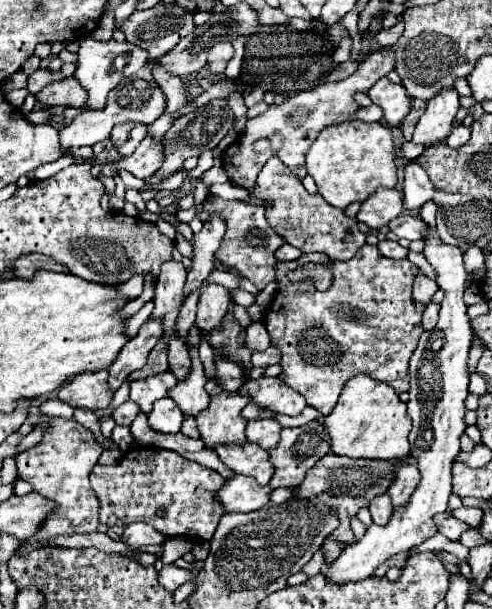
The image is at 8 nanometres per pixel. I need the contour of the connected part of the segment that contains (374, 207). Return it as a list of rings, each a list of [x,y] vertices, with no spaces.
[[[378,189],[370,199],[362,203],[356,219],[372,229],[378,229],[398,217],[402,207],[402,193],[398,189]]]

